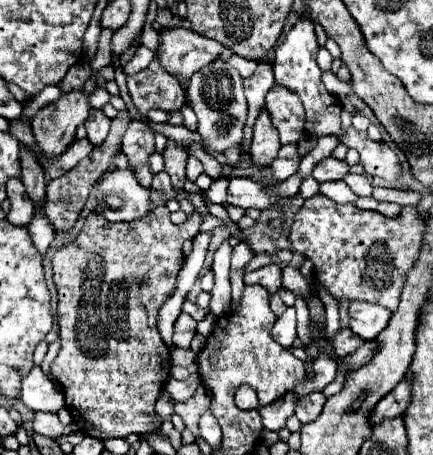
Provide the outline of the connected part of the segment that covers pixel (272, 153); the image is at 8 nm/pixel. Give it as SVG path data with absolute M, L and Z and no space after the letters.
M263 107L259 111L259 117L255 121L255 133L253 133L253 143L251 143L251 159L255 163L271 163L277 157L281 143L279 143L279 133L271 125L271 117L267 109Z

